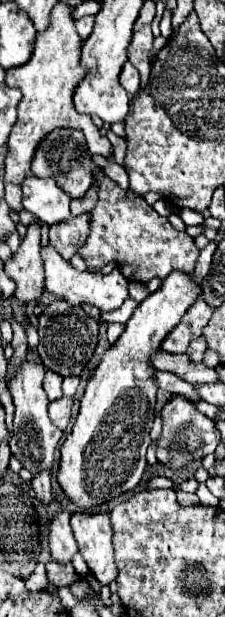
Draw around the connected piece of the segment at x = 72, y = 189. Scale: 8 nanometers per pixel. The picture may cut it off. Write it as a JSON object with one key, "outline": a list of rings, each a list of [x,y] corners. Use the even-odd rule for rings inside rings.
{"outline":[[[54,130],[40,142],[40,146],[36,150],[36,156],[32,160],[32,174],[34,176],[50,176],[72,198],[84,198],[86,190],[92,184],[90,164],[92,164],[92,156],[86,148],[86,140],[80,130]]]}

